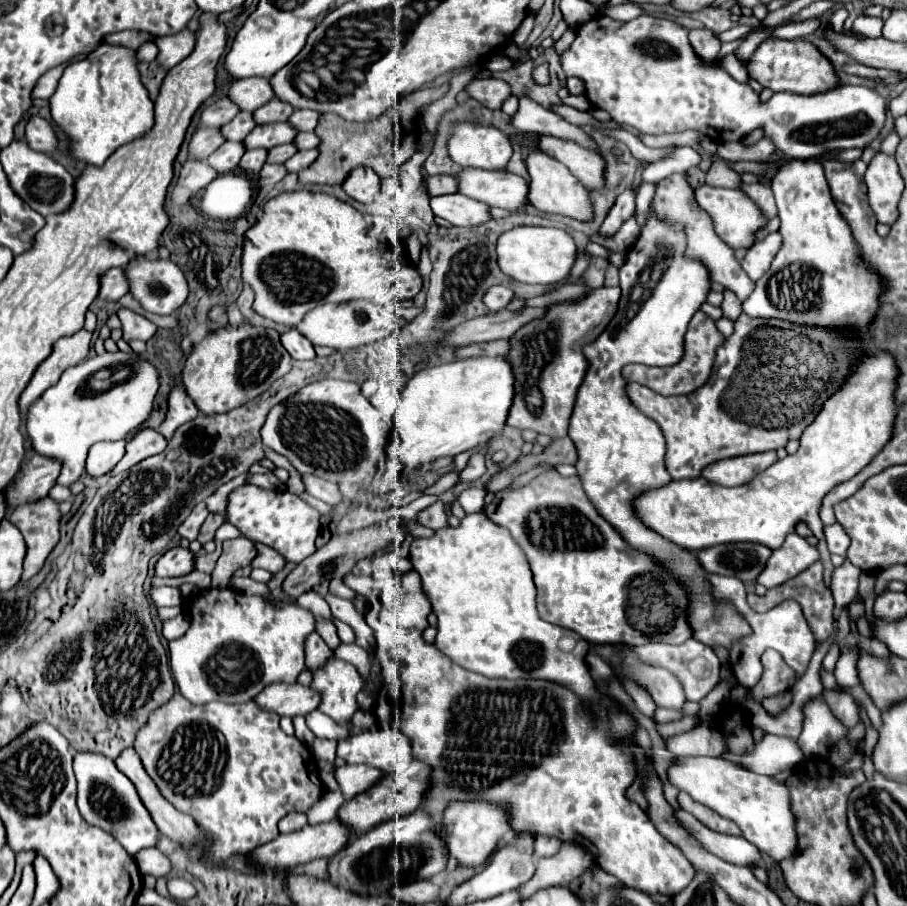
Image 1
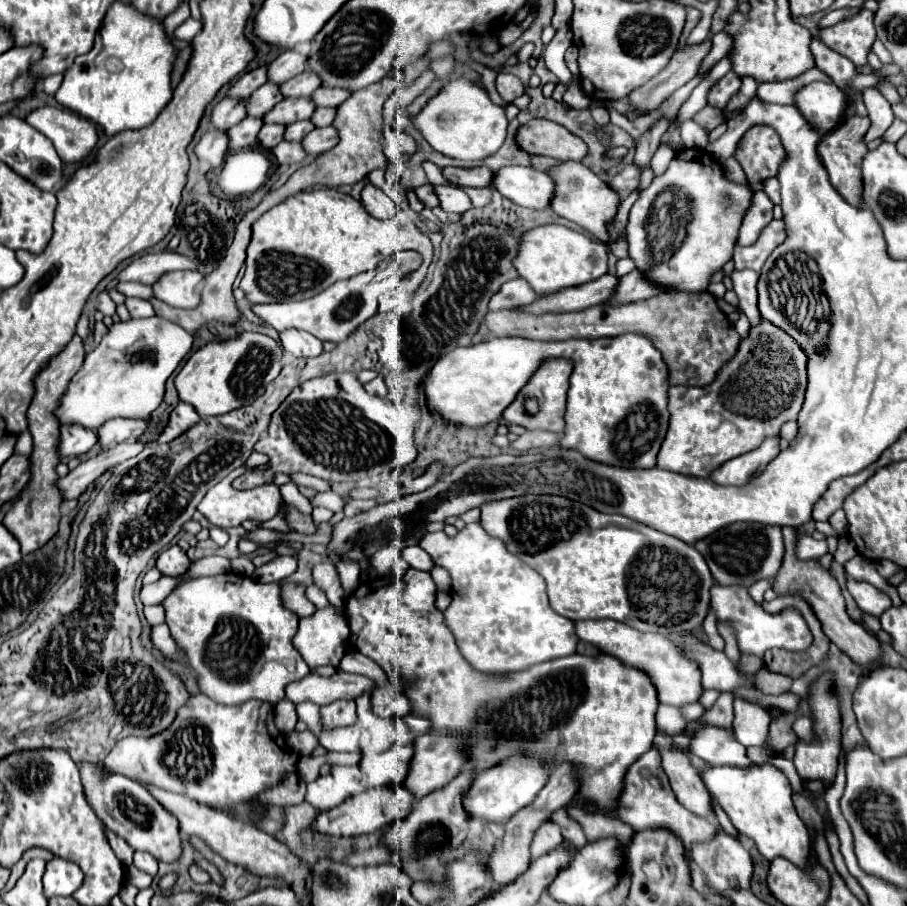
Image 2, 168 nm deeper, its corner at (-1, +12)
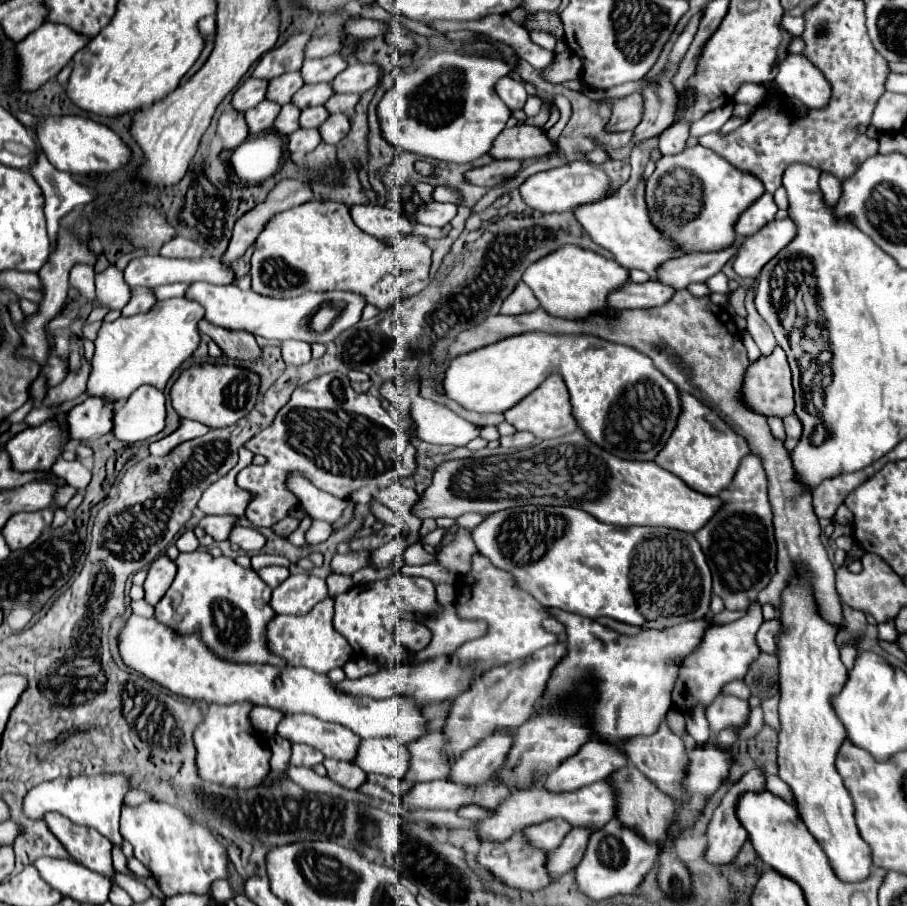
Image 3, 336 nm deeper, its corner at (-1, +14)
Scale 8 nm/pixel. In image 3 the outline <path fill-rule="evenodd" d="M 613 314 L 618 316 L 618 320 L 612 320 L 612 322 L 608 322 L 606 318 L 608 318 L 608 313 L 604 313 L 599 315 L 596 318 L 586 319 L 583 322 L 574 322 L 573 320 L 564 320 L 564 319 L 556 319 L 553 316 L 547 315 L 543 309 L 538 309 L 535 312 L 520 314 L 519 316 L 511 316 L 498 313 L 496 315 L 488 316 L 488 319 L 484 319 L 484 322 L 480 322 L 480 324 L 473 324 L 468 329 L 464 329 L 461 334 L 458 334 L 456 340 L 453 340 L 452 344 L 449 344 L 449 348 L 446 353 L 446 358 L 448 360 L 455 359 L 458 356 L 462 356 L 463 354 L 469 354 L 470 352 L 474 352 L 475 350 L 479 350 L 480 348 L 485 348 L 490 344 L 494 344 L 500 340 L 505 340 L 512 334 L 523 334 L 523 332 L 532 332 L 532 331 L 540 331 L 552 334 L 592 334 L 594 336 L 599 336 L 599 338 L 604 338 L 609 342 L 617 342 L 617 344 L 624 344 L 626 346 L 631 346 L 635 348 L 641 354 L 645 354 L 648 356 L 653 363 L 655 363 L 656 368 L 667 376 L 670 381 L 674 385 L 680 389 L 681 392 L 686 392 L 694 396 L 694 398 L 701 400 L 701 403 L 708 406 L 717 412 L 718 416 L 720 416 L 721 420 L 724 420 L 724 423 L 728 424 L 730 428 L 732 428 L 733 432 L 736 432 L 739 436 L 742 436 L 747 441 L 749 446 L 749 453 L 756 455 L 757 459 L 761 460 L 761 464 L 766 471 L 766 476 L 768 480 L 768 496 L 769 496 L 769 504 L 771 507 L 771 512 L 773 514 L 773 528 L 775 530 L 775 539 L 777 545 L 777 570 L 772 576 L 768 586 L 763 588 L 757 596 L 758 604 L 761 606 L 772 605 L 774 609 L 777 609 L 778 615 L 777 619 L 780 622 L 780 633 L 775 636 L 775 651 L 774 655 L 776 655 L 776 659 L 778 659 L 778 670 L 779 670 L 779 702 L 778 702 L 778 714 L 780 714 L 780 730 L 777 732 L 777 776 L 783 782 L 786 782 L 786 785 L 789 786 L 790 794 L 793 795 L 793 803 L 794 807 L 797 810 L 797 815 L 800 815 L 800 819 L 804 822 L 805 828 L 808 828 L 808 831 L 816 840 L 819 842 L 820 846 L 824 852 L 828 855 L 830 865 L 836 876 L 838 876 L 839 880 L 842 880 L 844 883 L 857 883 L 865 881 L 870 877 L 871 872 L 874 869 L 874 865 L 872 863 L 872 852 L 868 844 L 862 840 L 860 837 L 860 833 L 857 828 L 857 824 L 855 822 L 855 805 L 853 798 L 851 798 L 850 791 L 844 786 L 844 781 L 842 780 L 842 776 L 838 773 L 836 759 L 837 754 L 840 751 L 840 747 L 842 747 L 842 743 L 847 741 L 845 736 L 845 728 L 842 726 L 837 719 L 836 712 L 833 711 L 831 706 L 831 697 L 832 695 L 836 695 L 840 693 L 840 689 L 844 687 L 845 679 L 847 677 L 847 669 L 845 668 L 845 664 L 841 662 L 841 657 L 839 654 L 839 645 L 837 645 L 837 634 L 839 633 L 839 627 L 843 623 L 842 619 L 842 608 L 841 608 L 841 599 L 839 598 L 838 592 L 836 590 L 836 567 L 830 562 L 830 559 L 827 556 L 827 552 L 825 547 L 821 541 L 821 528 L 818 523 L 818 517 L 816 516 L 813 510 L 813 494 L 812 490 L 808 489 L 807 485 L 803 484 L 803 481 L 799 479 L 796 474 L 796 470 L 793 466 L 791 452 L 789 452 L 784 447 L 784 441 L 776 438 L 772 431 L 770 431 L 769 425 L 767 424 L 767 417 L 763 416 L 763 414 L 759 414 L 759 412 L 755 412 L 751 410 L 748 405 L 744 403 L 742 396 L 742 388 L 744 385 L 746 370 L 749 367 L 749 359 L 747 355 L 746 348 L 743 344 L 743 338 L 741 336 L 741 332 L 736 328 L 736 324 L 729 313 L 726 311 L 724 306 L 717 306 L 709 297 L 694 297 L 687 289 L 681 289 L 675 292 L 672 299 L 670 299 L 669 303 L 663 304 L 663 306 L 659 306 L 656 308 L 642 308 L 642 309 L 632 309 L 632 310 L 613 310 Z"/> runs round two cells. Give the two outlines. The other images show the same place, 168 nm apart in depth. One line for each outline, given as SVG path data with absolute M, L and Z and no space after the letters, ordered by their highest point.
M687 289L675 292L669 303L656 308L613 310L618 320L608 322L608 313L583 322L556 319L543 309L511 316L498 313L488 316L484 322L473 324L458 334L449 344L448 360L485 348L512 334L540 331L552 334L592 334L609 342L617 342L635 348L648 356L656 368L667 376L681 392L701 400L701 403L717 412L721 420L747 441L749 453L756 455L766 471L768 496L773 514L773 528L777 545L777 570L768 586L757 596L761 606L772 605L778 609L781 594L793 574L796 561L805 563L813 583L814 593L819 601L821 613L831 623L841 627L843 623L841 599L836 590L836 567L830 562L821 541L821 528L813 510L813 494L799 479L793 466L791 452L784 447L784 441L776 438L767 424L767 417L751 410L744 403L742 388L749 359L743 344L741 332L724 306L717 306L709 297L694 297Z
M796 561L793 564L793 574L790 576L788 580L788 585L784 588L781 594L781 602L780 606L777 609L778 615L777 619L780 622L780 633L775 636L775 651L774 655L776 655L776 659L778 659L778 670L779 670L779 702L778 702L778 714L780 714L780 730L777 732L777 776L783 782L786 782L786 785L789 786L790 794L793 795L793 803L794 807L797 810L797 815L800 815L800 819L804 822L805 828L808 828L808 831L816 840L819 842L820 846L824 852L828 855L830 865L836 876L838 876L839 880L842 880L844 883L857 883L865 881L870 877L871 872L874 869L874 865L872 863L872 852L868 844L862 840L860 837L860 833L857 828L857 824L855 822L855 805L853 798L851 798L850 791L844 786L844 781L842 780L842 776L838 773L836 759L837 754L840 751L840 747L842 747L842 743L847 741L845 736L845 728L842 726L837 719L836 712L833 711L831 706L831 697L832 695L836 695L840 693L840 689L844 687L845 679L847 677L847 669L845 668L845 664L841 662L841 657L839 654L839 645L837 645L837 634L839 633L839 627L836 624L831 623L827 619L827 617L823 616L821 613L819 601L816 598L813 589L813 583L811 580L811 576L809 576L809 568L805 563L801 563Z

